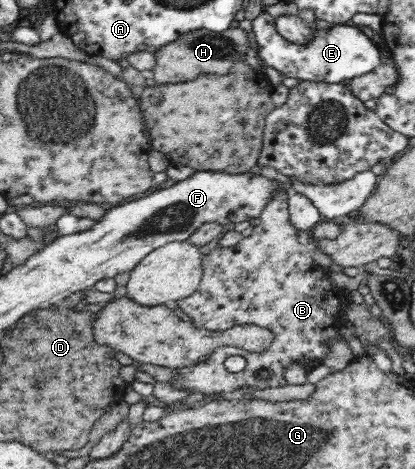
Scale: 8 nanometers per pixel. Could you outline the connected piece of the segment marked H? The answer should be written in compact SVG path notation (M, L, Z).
M204 28L181 34L176 40L161 46L155 54L155 65L149 76L154 77L157 85L176 84L194 80L198 74L218 74L226 76L236 60L243 60L249 49L248 33L241 28L228 28L222 32Z

